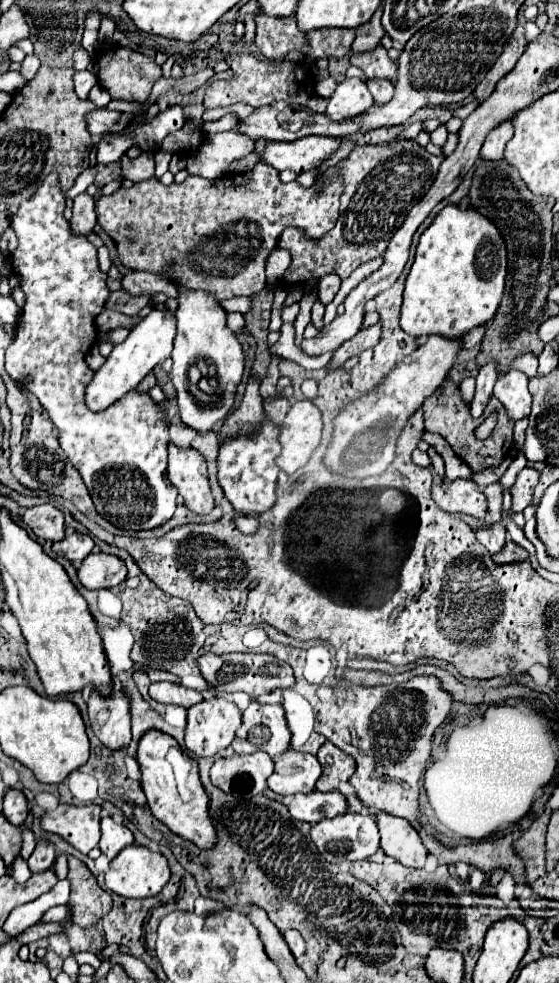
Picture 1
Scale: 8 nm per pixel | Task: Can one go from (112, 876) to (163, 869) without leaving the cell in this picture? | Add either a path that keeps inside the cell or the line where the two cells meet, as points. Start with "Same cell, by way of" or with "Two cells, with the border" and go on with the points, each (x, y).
Same cell, by way of (138, 871)

